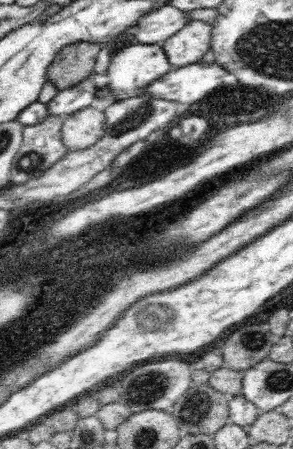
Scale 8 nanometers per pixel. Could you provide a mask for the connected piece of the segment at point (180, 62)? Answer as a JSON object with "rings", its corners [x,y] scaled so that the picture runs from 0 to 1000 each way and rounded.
{"rings":[[[652,47],[549,94],[570,136],[594,151],[683,136],[720,102],[724,65],[717,53]]]}

